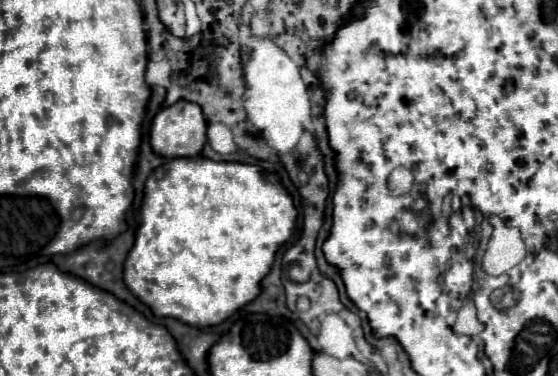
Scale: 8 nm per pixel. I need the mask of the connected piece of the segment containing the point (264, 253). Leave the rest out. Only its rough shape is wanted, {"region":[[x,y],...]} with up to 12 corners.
{"region":[[256,165],[148,177],[124,283],[158,317],[228,319],[296,207]]}

